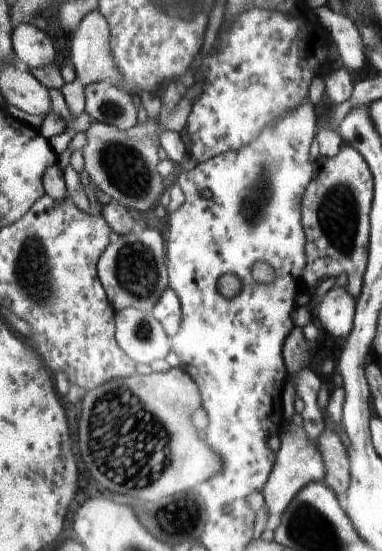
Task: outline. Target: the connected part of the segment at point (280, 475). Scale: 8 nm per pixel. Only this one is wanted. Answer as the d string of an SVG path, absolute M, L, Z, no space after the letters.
M293 425L292 430L284 432L277 440L280 445L277 450L279 457L276 458L271 476L268 477L267 485L262 490L265 499L264 506L269 512L268 522L264 530L273 531L280 524L284 511L296 494L312 482L323 482L327 474L326 459L323 458L323 452L319 449L318 440L307 440L303 429L300 430L300 427Z

